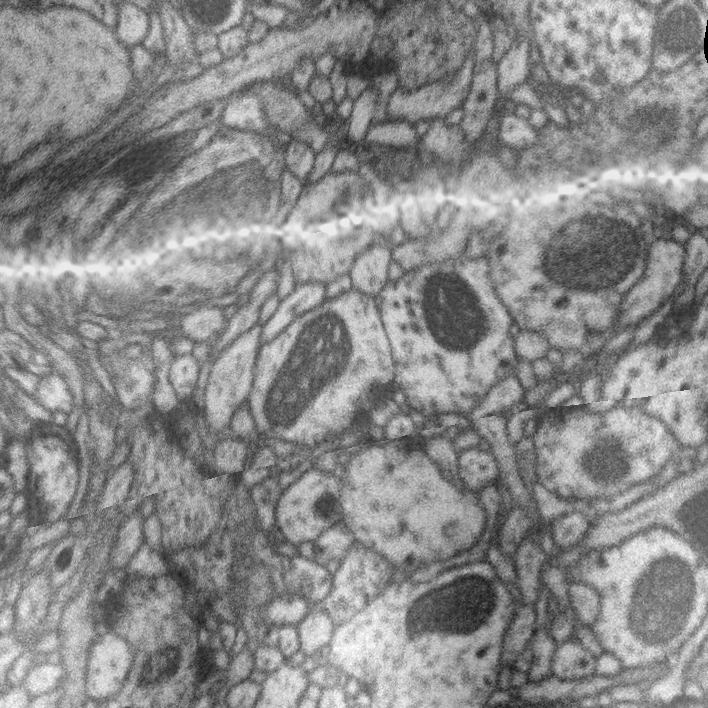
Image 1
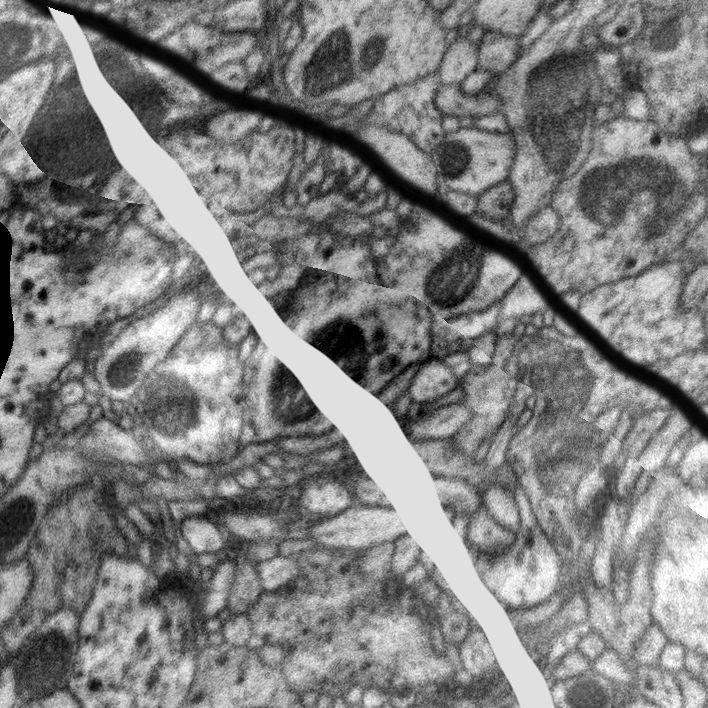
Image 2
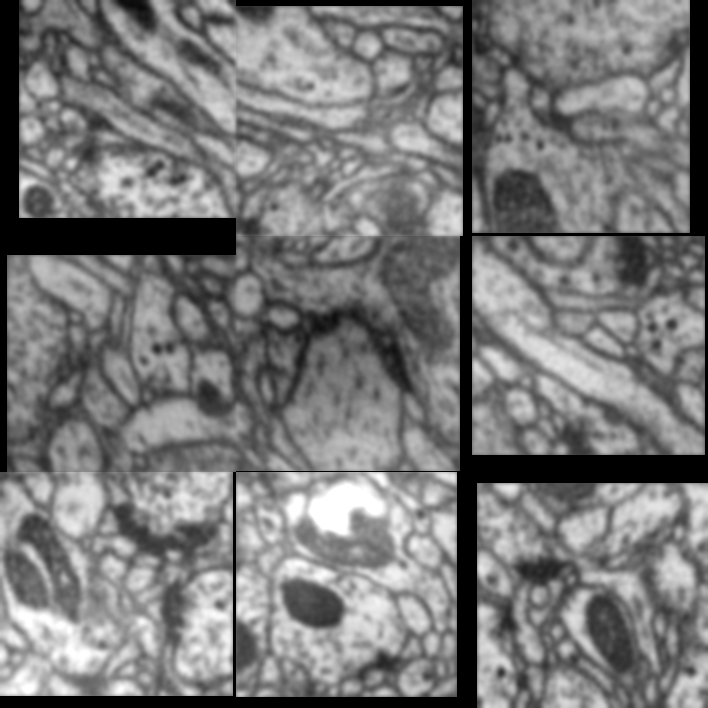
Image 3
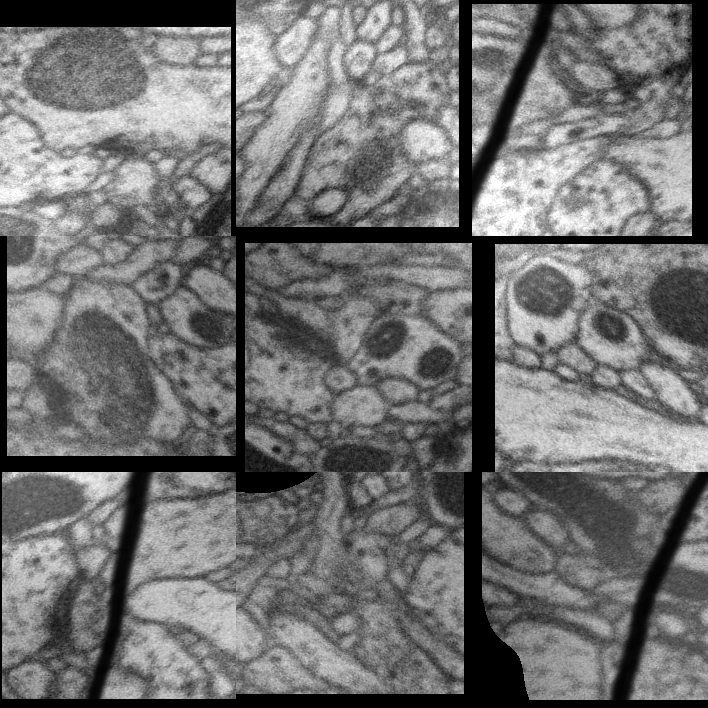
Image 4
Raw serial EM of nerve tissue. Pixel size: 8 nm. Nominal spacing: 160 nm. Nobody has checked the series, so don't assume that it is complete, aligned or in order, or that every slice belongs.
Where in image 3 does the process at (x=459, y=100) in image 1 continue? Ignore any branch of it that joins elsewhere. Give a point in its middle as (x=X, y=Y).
(x=520, y=404)

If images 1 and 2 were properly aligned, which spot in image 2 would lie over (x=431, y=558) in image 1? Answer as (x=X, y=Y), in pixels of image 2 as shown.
(x=359, y=115)

